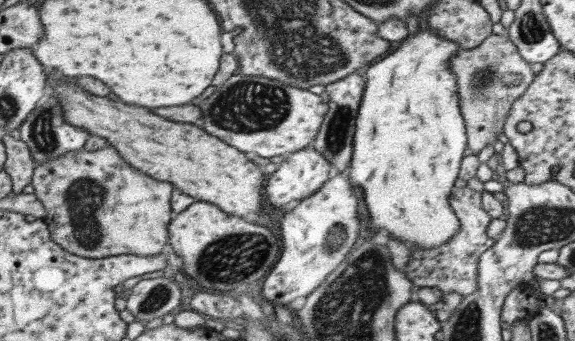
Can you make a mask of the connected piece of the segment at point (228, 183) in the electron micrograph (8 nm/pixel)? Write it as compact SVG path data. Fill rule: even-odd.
M58 79L55 81L58 86L53 93L58 97L58 103L62 107L64 121L86 129L89 135L102 137L106 144L112 145L118 155L134 169L142 170L144 174L148 174L156 180L170 182L176 186L176 189L196 201L209 202L229 216L244 219L246 214L258 214L260 204L264 208L264 200L260 195L262 194L262 182L264 182L263 171L260 166L250 161L249 155L245 152L236 150L232 145L226 144L223 140L208 134L194 124L172 122L162 116L152 114L148 108L126 106L122 102L112 102L108 98L96 98L89 92L76 88L73 84L57 83L57 81Z

